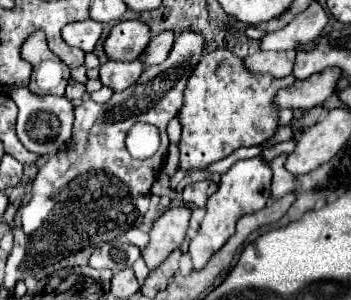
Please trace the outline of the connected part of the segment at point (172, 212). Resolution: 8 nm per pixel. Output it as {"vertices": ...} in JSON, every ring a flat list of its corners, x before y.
{"vertices":[[187,206,167,208,149,232,149,244,141,252,149,270,157,268,173,250,177,250,185,238,191,210]]}

